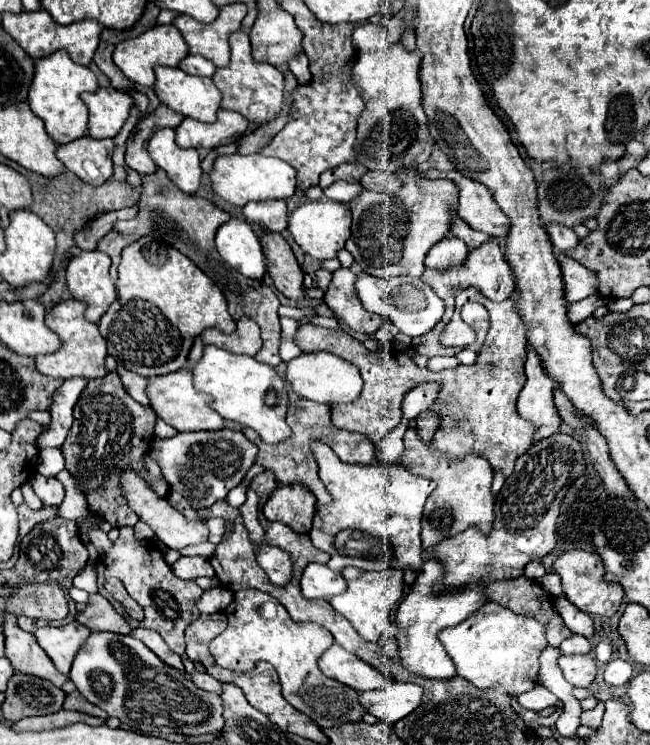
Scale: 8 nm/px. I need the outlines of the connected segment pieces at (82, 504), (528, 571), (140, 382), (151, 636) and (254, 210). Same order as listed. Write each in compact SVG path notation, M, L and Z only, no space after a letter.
M65 469L59 473L59 481L65 485L65 499L63 503L59 505L57 509L57 515L63 517L63 519L73 519L77 525L81 525L83 517L87 515L93 515L87 507L87 501L85 501L85 495L79 491L75 479L71 477L71 473Z
M531 561L531 563L527 563L527 567L525 567L525 571L523 571L523 575L525 577L531 577L531 579L539 579L539 577L543 577L547 571L545 571L545 567L541 565L541 561Z
M117 365L117 373L121 377L121 383L125 387L125 391L141 405L147 405L147 395L145 395L145 385L147 385L147 379L141 377L141 375L135 375L131 371L127 371L123 365Z
M137 627L131 631L131 637L143 641L159 659L163 659L163 663L167 663L169 667L175 667L179 671L183 671L183 661L177 653L173 653L167 643L159 637L157 631L151 631L151 629L143 629L143 627Z
M275 199L275 201L259 201L259 203L247 203L243 207L243 215L249 223L257 223L267 227L271 233L281 233L287 227L287 201Z

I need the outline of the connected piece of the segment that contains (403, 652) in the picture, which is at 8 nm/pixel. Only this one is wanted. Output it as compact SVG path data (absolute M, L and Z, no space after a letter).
M425 561L421 567L421 573L417 575L409 595L403 599L403 603L397 609L397 625L399 633L395 635L399 641L399 657L405 669L409 669L413 675L425 677L425 679L453 679L455 677L455 665L447 653L443 653L443 645L437 639L437 633L445 627L457 625L469 615L473 615L475 609L479 609L489 599L483 595L485 587L467 587L459 593L445 593L445 595L431 595L433 583L443 575L443 567L437 561Z

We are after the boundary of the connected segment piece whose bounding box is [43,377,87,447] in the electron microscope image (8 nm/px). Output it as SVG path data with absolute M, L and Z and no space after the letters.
M75 377L63 381L59 391L53 395L51 403L51 423L49 429L43 433L45 447L61 447L67 438L73 423L73 403L79 399L81 391L85 389L85 379Z

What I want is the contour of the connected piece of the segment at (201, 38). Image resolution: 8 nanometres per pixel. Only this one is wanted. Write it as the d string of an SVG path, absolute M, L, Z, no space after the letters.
M229 3L219 9L219 17L213 23L197 23L187 15L177 15L173 25L181 31L189 55L203 55L211 59L215 67L229 65L229 43L227 35L241 29L241 19L247 7L243 3Z

